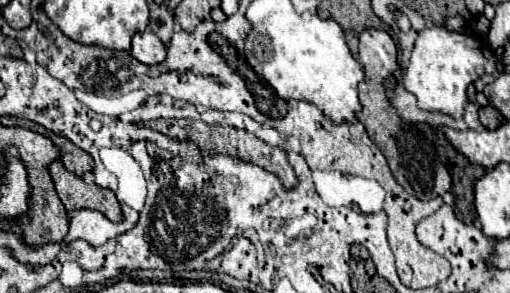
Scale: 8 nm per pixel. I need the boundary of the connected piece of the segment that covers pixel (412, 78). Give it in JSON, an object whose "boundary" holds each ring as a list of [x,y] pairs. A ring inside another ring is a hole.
{"boundary":[[[427,27],[419,33],[415,47],[411,51],[411,61],[409,67],[405,69],[405,77],[403,77],[403,85],[409,93],[413,93],[417,97],[417,107],[423,111],[437,111],[437,113],[445,113],[451,115],[453,119],[461,119],[463,117],[463,109],[467,103],[467,87],[471,83],[475,83],[477,79],[481,79],[487,71],[487,63],[491,63],[489,67],[493,67],[493,51],[491,47],[487,47],[485,43],[481,43],[479,39],[467,35],[467,33],[453,33],[445,27]]]}

